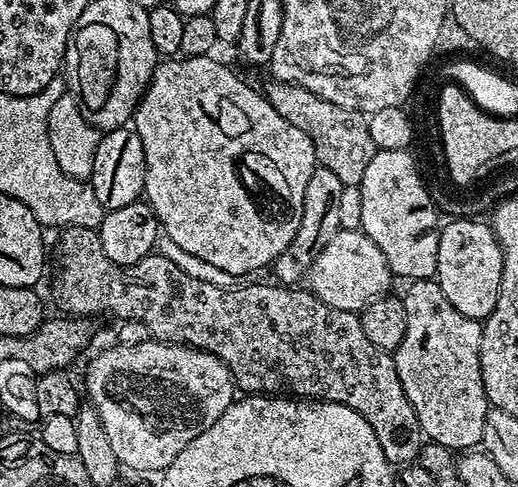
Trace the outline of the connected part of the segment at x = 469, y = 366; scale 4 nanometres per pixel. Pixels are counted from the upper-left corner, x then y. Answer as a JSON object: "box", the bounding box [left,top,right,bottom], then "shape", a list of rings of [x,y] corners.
{"box":[394,280,490,452],"shape":[[[412,280],[407,286],[408,291],[402,294],[406,308],[406,336],[402,336],[402,344],[398,344],[394,351],[398,380],[402,380],[406,400],[410,400],[418,416],[420,433],[427,441],[442,444],[453,452],[471,451],[483,443],[486,412],[490,409],[480,367],[481,323],[475,318],[462,316],[462,312],[458,312],[458,308],[446,300],[446,292],[442,292],[435,280]]]}

